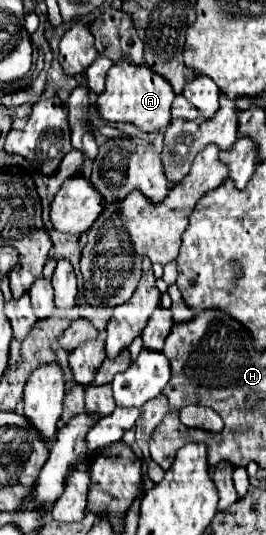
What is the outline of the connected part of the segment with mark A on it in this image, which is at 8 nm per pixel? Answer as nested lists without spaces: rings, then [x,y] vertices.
[[[119,60],[107,72],[107,88],[97,98],[97,108],[105,120],[111,122],[131,122],[137,124],[143,132],[165,130],[171,124],[171,104],[175,100],[173,88],[163,76],[149,70],[149,66],[129,64],[129,60]]]

